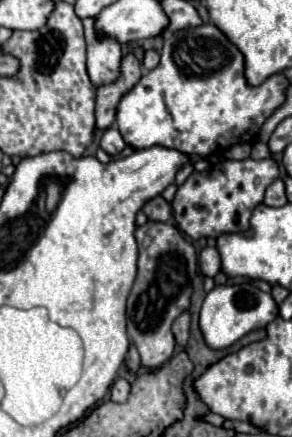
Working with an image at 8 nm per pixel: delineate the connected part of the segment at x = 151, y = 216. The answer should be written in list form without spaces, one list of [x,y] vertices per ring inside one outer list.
[[[156,196],[156,198],[152,198],[150,202],[146,202],[142,210],[144,210],[144,214],[148,216],[148,220],[172,222],[172,208],[170,208],[170,204],[168,204],[162,196]]]

